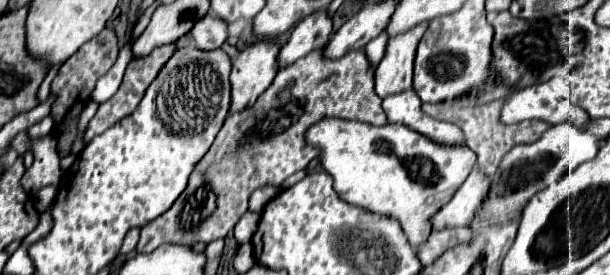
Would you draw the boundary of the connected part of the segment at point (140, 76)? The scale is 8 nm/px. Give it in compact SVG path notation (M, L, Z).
M163 45L163 47L157 47L151 55L147 57L141 57L141 59L133 59L129 65L127 65L127 71L125 71L125 77L123 77L123 83L117 91L117 95L113 95L109 101L105 101L103 105L99 105L95 117L89 121L87 129L84 134L85 143L89 143L95 135L101 135L105 129L109 129L111 125L115 125L119 119L127 117L129 113L135 111L135 107L139 105L139 101L143 99L143 93L145 89L151 85L151 81L155 79L155 75L159 73L159 67L163 67L163 61L167 61L175 51L175 45Z

